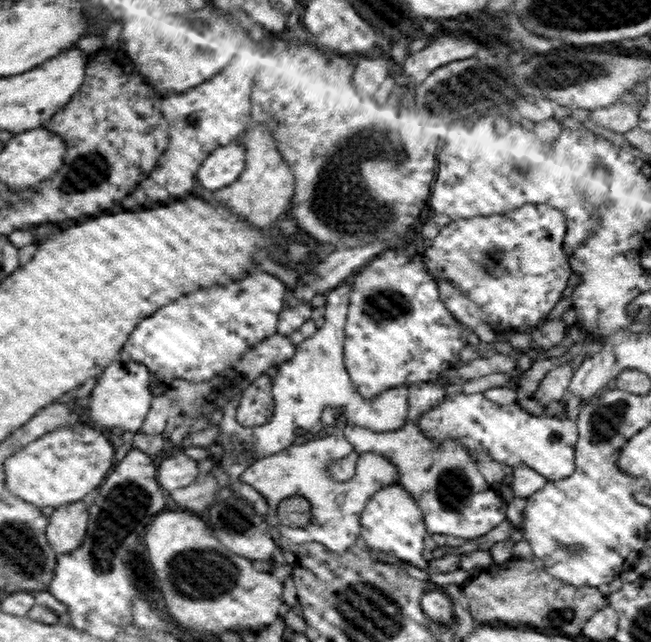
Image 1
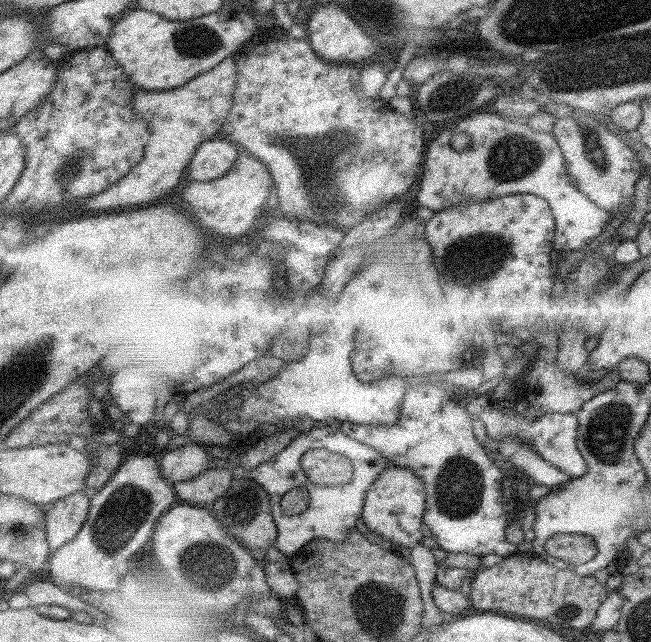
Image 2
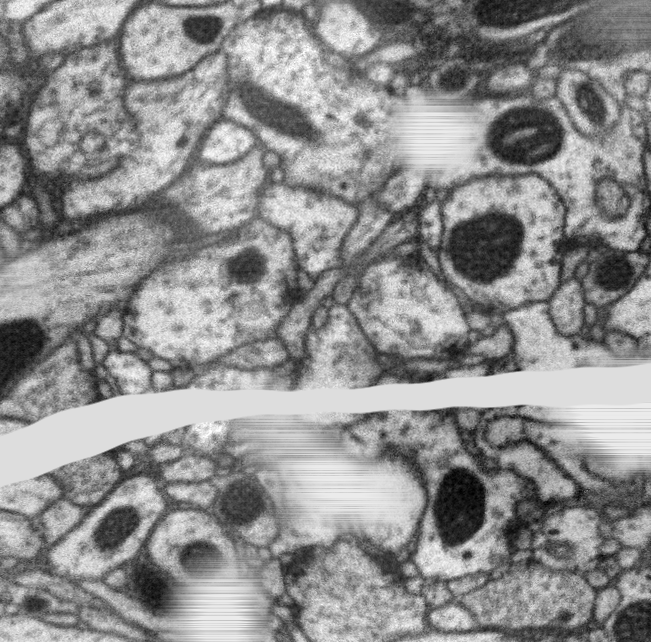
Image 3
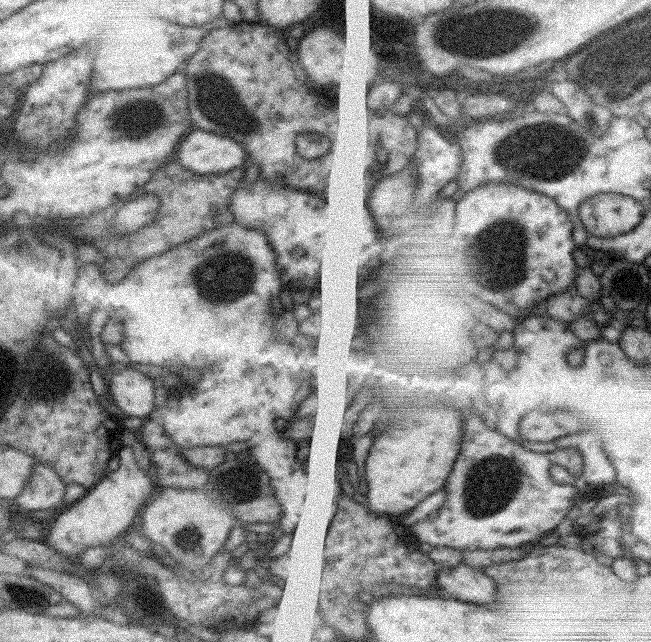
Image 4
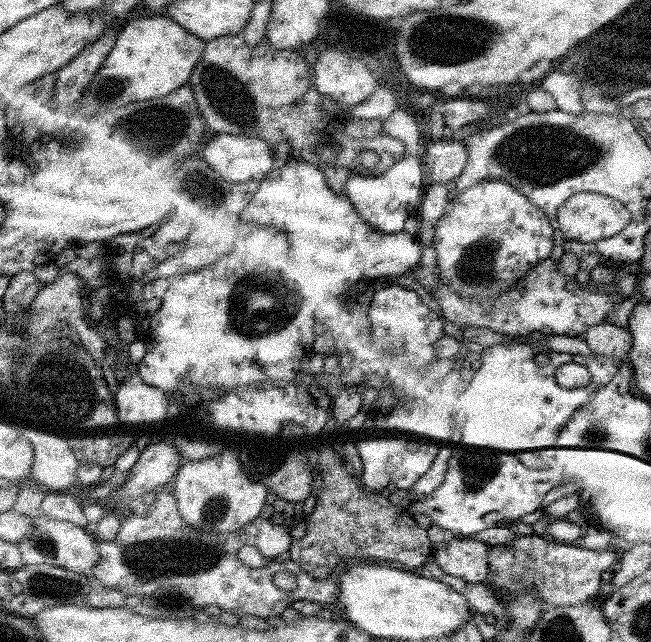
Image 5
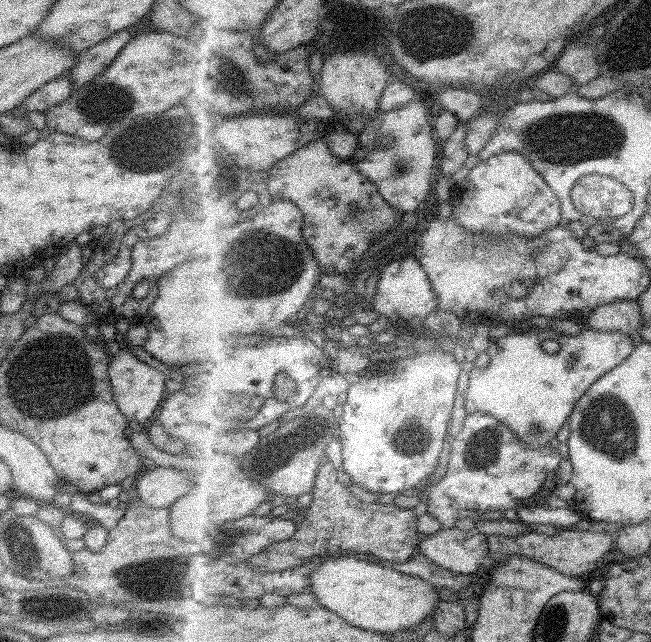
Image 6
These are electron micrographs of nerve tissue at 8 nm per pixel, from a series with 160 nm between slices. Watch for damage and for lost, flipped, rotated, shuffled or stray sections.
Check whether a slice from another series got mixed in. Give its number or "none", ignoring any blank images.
none

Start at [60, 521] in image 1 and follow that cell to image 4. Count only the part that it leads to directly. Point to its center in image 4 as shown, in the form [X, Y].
[45, 491]

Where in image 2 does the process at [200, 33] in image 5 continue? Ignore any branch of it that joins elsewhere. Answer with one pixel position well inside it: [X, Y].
[174, 3]

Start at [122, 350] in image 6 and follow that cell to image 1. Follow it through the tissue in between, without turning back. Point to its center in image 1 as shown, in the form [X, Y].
[121, 399]

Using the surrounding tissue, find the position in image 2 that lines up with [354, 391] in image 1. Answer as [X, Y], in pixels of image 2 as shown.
[356, 389]

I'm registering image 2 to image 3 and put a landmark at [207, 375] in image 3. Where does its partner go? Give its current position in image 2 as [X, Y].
[219, 392]

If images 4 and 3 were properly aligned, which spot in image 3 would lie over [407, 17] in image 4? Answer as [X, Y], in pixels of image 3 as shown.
[408, 1]

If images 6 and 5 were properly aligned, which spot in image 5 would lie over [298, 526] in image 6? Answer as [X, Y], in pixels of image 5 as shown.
[307, 522]

